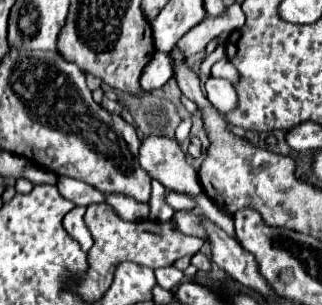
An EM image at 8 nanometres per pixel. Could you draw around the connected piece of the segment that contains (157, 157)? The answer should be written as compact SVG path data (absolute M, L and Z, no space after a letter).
M147 136L143 138L141 150L141 168L161 182L167 190L185 196L197 196L203 192L197 170L185 160L185 154L177 140L163 136Z

